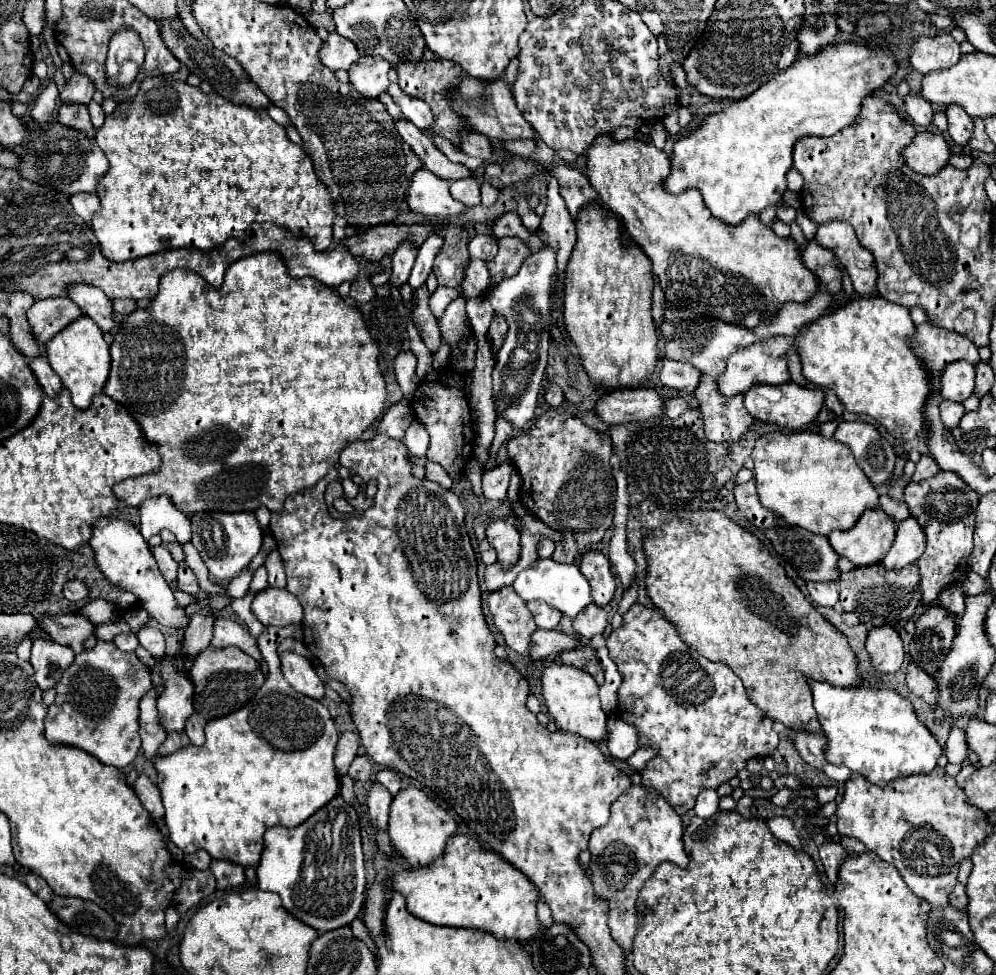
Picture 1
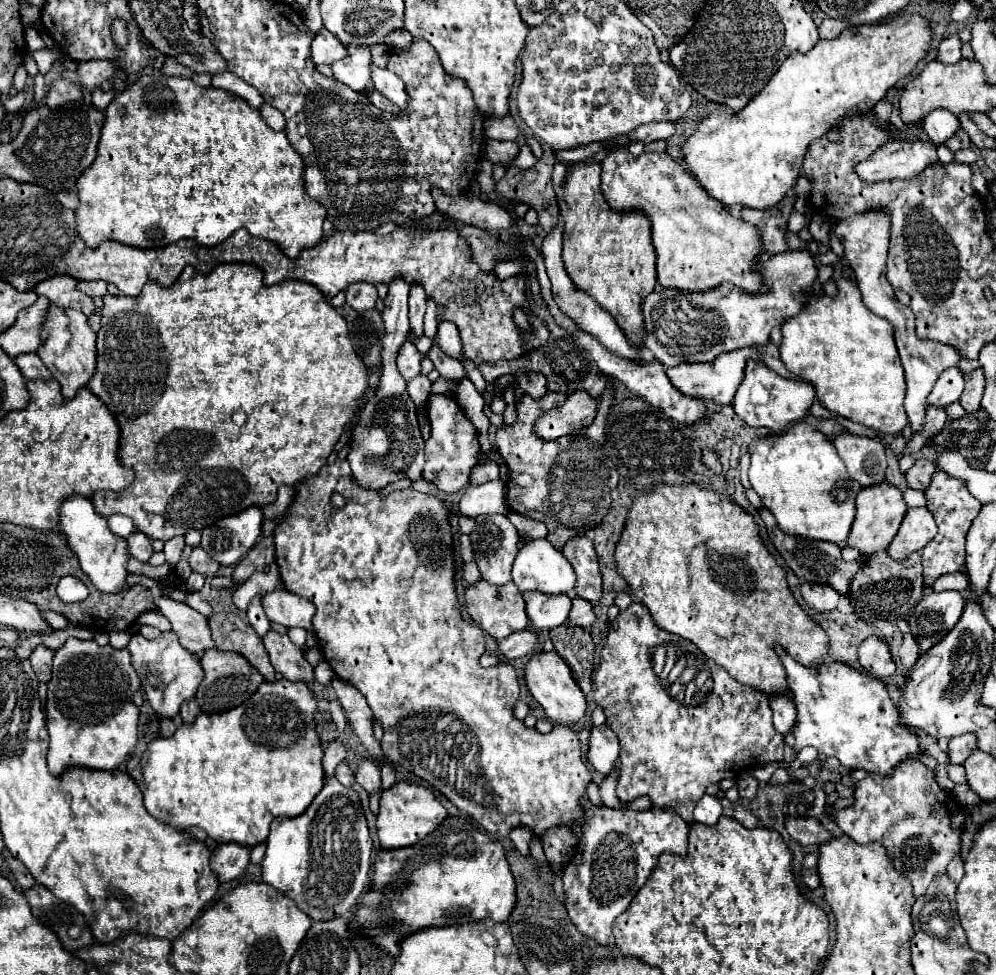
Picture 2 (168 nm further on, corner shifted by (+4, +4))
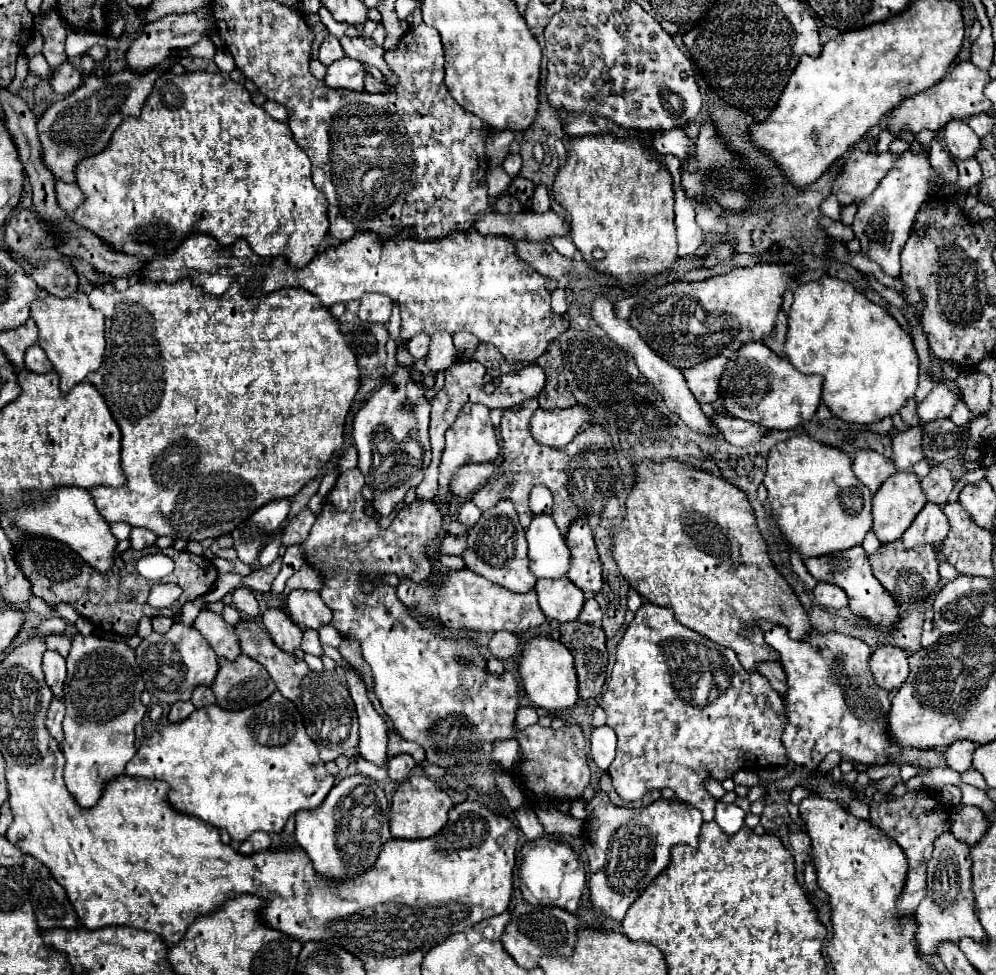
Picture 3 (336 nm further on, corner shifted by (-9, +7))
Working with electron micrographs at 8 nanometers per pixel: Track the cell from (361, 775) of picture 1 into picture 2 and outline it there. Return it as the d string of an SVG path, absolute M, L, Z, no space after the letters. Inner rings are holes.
M339 763L335 769L335 779L343 785L353 785L355 775L353 775L353 767L349 763Z

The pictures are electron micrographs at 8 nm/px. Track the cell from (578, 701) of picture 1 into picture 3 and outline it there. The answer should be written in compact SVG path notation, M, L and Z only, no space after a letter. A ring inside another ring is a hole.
M538 636L526 642L520 654L520 676L528 698L540 708L546 708L550 712L560 712L560 710L574 708L580 700L574 658L562 642L556 642L544 636Z

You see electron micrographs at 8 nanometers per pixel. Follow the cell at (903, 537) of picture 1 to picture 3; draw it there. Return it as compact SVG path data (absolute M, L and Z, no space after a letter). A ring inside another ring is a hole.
M926 502L926 506L918 512L914 522L910 524L910 528L904 532L902 544L908 550L914 546L922 546L922 544L934 546L934 544L944 542L946 532L948 532L946 514L942 512L940 506Z

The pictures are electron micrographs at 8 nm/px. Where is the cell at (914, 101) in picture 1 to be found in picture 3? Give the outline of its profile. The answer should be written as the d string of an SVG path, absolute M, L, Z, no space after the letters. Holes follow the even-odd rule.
M950 120L944 130L944 142L948 146L948 152L952 152L954 158L972 158L976 150L980 148L980 138L972 132L966 120Z

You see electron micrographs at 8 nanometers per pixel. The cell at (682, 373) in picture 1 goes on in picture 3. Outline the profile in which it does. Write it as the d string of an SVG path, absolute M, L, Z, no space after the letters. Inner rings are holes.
M716 356L716 358L710 358L710 360L694 366L694 368L682 370L690 392L694 394L694 398L700 404L712 404L722 398L720 380L726 372L726 366L728 366L728 358Z

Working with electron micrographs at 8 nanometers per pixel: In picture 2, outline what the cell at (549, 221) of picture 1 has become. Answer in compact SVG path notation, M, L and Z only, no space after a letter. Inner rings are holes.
M557 225L545 239L543 239L543 259L545 259L545 267L547 267L547 275L551 279L551 293L553 293L553 299L557 303L557 307L569 315L573 319L573 323L577 325L577 329L585 331L585 333L593 333L593 337L597 337L597 341L609 349L609 351L615 351L615 355L621 355L623 359L629 359L629 361L643 361L641 357L641 351L639 347L635 347L633 343L629 343L629 339L625 337L625 333L621 331L621 327L617 325L617 321L613 317L609 317L609 313L605 309L599 307L599 303L595 303L585 291L577 289L575 283L569 279L567 271L565 271L565 265L563 265L563 259L561 259L561 247L563 247L563 225Z

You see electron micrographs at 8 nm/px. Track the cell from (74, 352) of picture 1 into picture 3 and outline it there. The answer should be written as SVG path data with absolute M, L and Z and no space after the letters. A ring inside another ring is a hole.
M76 292L72 298L54 298L46 296L44 300L36 300L34 308L30 308L30 316L34 318L40 338L38 344L46 352L48 360L54 364L60 374L62 392L70 392L76 384L84 382L88 374L96 372L102 364L104 354L104 314L92 308L88 296L84 292Z

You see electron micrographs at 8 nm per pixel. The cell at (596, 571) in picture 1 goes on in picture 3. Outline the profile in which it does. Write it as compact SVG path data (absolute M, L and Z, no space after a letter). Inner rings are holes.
M578 520L574 528L570 528L570 536L566 536L566 542L570 544L574 564L570 566L570 572L566 574L582 592L594 594L588 590L600 590L602 588L602 562L598 558L596 542L594 542L594 530Z

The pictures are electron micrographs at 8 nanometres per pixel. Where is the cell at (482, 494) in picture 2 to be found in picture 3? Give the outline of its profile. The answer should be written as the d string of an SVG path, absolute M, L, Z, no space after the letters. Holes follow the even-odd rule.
M466 500L466 502L462 504L462 508L460 508L458 520L460 520L462 524L466 524L466 526L472 526L472 524L478 522L478 518L480 518L480 510L478 510L478 506L476 506L472 500Z

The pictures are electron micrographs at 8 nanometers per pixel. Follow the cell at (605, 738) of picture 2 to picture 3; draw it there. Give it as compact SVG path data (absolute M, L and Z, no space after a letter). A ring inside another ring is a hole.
M598 726L592 732L592 740L590 740L590 750L592 750L592 760L596 762L596 766L600 770L606 770L614 756L616 756L616 746L618 746L618 736L614 734L614 730L610 726Z

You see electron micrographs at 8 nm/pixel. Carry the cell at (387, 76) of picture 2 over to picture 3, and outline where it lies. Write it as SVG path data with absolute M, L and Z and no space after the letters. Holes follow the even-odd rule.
M342 36L340 44L342 44L346 56L356 58L356 60L368 64L368 66L376 66L384 74L386 84L390 84L390 86L398 84L398 76L394 72L390 72L386 60L384 60L386 50L382 46L376 46L370 36L354 36L354 38Z

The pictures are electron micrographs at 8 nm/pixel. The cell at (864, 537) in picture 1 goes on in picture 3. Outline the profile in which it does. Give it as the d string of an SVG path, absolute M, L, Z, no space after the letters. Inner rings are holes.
M896 472L878 488L878 492L874 494L874 500L872 500L872 506L874 506L874 510L872 510L872 514L874 514L872 530L882 544L898 540L908 530L908 526L912 524L916 514L926 504L926 496L924 498L922 496L924 496L924 492L920 488L920 480L912 472Z

